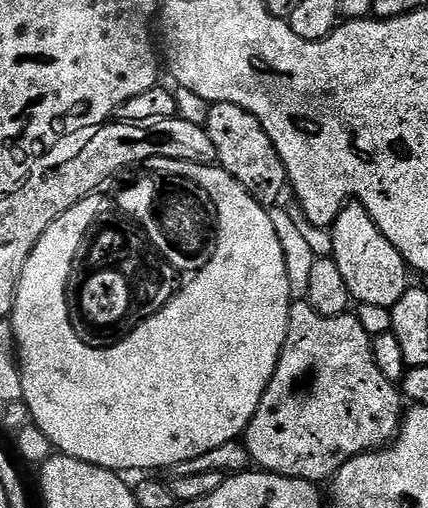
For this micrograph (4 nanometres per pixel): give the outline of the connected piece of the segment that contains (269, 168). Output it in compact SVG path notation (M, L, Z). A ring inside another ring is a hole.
M213 103L205 126L216 147L217 164L228 171L228 175L235 177L261 205L277 206L281 202L278 200L282 192L288 189L286 168L272 139L268 139L268 131L264 131L260 119L244 111L244 107L236 107L236 103Z

